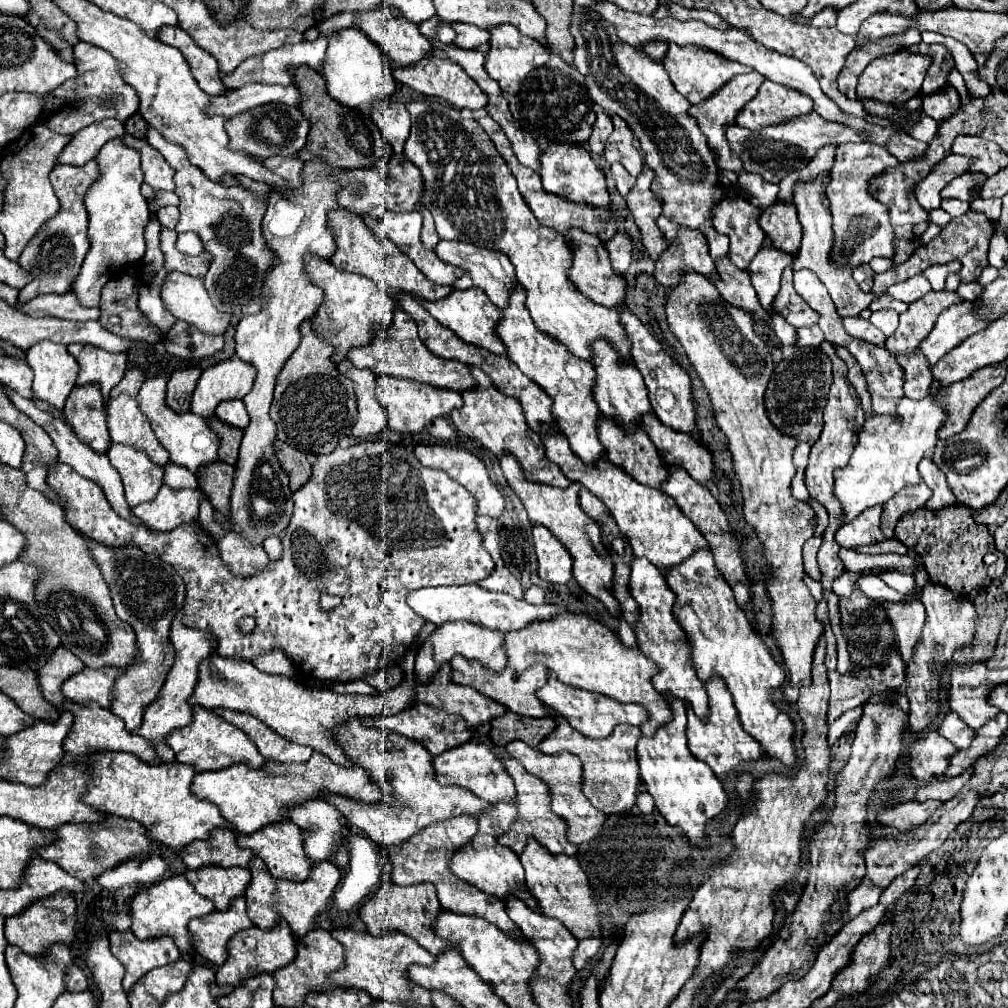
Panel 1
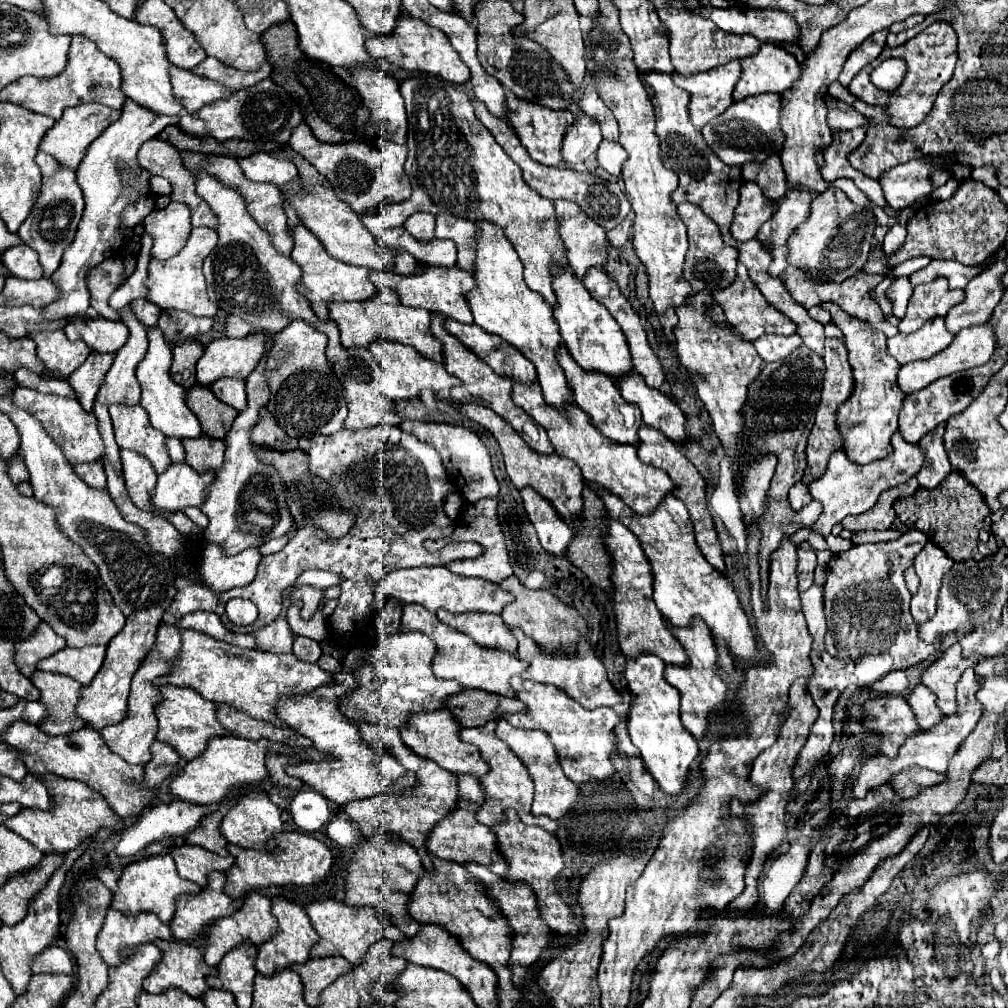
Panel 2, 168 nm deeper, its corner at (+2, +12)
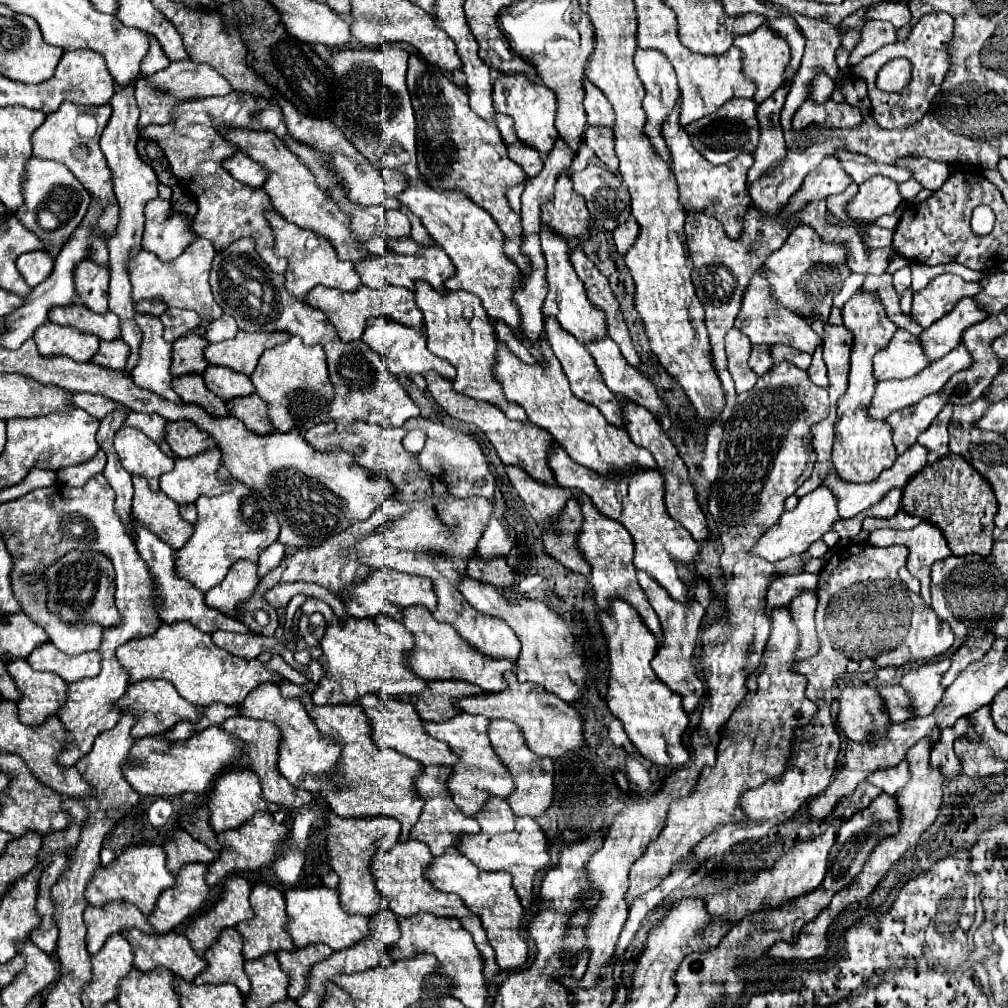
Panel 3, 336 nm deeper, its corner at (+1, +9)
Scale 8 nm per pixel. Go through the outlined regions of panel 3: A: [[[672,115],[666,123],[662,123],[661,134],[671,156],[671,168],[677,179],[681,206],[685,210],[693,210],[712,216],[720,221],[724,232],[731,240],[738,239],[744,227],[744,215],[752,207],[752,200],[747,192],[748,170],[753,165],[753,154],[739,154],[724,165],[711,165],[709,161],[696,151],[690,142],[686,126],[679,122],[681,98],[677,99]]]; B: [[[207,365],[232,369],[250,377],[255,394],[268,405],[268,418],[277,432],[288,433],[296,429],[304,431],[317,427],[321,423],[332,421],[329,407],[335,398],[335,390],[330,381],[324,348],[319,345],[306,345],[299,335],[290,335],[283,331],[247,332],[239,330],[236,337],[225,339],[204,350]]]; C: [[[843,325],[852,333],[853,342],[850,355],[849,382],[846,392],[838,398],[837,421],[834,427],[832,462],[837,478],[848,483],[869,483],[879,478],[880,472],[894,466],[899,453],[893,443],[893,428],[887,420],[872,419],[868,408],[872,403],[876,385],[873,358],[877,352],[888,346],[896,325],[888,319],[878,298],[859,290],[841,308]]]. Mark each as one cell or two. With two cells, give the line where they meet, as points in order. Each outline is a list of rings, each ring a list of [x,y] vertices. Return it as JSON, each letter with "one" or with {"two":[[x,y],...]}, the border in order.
{"A":"one","B":{"two":[[291,336],[283,342],[267,348],[258,357],[255,368],[249,375]]},"C":"one"}

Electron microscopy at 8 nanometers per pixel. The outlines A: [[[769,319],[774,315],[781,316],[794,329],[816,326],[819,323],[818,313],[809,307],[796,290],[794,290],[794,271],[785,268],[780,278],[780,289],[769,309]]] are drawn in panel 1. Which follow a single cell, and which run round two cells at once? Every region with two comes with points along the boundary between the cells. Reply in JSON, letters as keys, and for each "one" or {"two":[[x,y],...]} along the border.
{"A":"one"}

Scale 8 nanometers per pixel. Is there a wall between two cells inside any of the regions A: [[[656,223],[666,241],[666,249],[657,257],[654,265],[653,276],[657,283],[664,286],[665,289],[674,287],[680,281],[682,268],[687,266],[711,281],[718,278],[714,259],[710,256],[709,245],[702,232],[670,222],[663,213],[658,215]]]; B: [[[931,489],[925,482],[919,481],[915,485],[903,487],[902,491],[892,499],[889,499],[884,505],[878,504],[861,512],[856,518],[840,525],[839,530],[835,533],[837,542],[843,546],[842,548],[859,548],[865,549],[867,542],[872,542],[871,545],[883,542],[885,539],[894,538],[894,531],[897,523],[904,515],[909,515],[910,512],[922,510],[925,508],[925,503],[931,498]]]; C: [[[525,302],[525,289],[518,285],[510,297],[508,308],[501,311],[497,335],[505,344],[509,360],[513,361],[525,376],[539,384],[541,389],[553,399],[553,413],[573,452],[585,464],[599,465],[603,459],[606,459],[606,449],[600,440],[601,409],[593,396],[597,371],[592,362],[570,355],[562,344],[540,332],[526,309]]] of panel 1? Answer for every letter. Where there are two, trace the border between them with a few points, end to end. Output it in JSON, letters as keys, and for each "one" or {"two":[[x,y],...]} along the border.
{"A":"one","B":{"two":[[884,505],[879,527],[886,538]]},"C":"one"}

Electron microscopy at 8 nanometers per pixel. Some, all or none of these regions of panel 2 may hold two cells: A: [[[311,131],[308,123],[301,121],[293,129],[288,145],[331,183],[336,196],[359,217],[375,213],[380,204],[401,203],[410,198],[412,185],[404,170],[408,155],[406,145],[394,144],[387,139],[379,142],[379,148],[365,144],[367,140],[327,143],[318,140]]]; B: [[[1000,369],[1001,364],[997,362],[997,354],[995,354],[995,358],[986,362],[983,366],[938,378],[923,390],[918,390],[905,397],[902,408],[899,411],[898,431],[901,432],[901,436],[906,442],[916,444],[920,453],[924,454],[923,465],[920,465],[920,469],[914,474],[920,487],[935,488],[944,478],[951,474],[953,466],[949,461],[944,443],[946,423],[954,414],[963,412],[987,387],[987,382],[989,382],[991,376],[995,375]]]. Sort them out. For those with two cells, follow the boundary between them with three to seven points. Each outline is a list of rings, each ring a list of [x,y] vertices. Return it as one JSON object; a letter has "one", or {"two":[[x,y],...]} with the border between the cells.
{"A":"one","B":{"two":[[945,423],[940,423],[915,443]]}}

